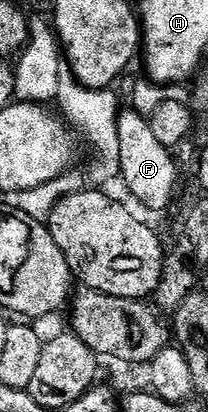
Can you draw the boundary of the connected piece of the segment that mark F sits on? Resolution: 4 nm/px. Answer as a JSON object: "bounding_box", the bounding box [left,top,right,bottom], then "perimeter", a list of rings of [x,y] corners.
{"bounding_box":[117,109,178,211],"perimeter":[[[133,109],[119,112],[117,133],[120,142],[120,179],[131,195],[152,211],[169,207],[178,185],[178,167],[171,150],[153,136],[149,120]]]}

